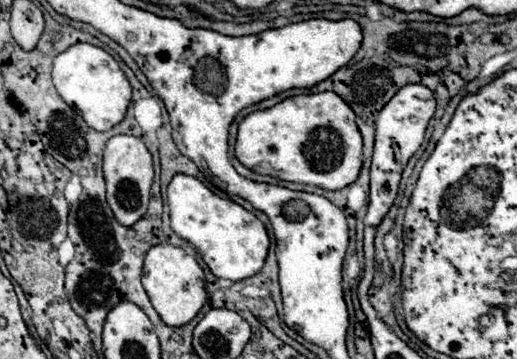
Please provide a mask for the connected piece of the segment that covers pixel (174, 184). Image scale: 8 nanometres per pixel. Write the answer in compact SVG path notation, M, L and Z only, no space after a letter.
M175 175L175 179L171 179L167 203L171 209L171 229L201 253L215 277L241 281L261 271L269 249L269 237L265 225L251 211L231 199L215 195L199 179L189 175Z

